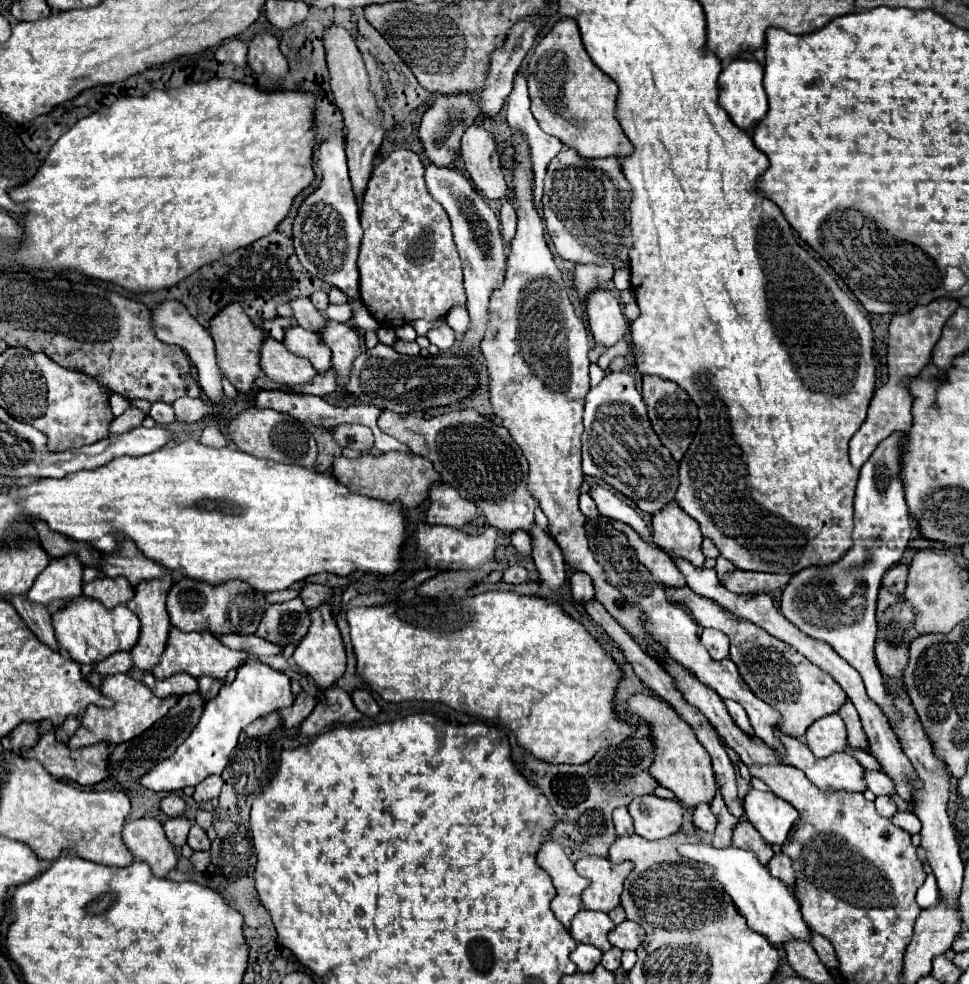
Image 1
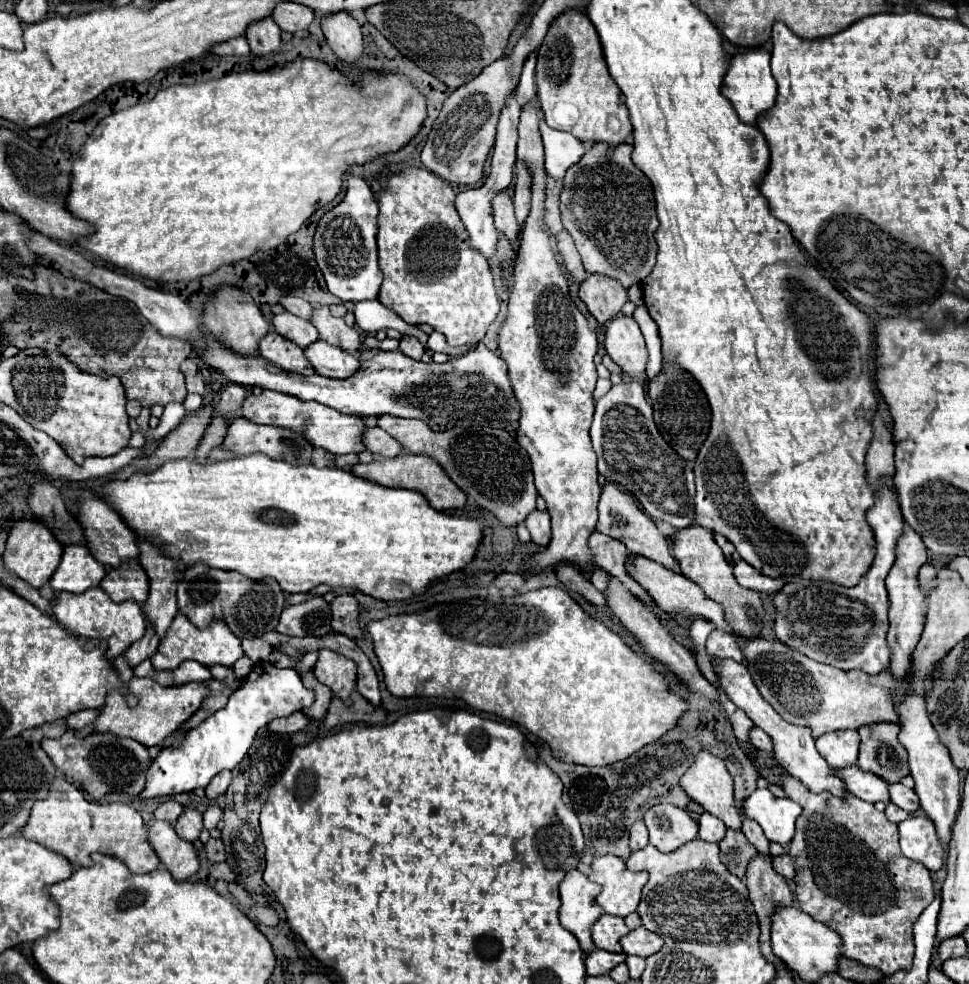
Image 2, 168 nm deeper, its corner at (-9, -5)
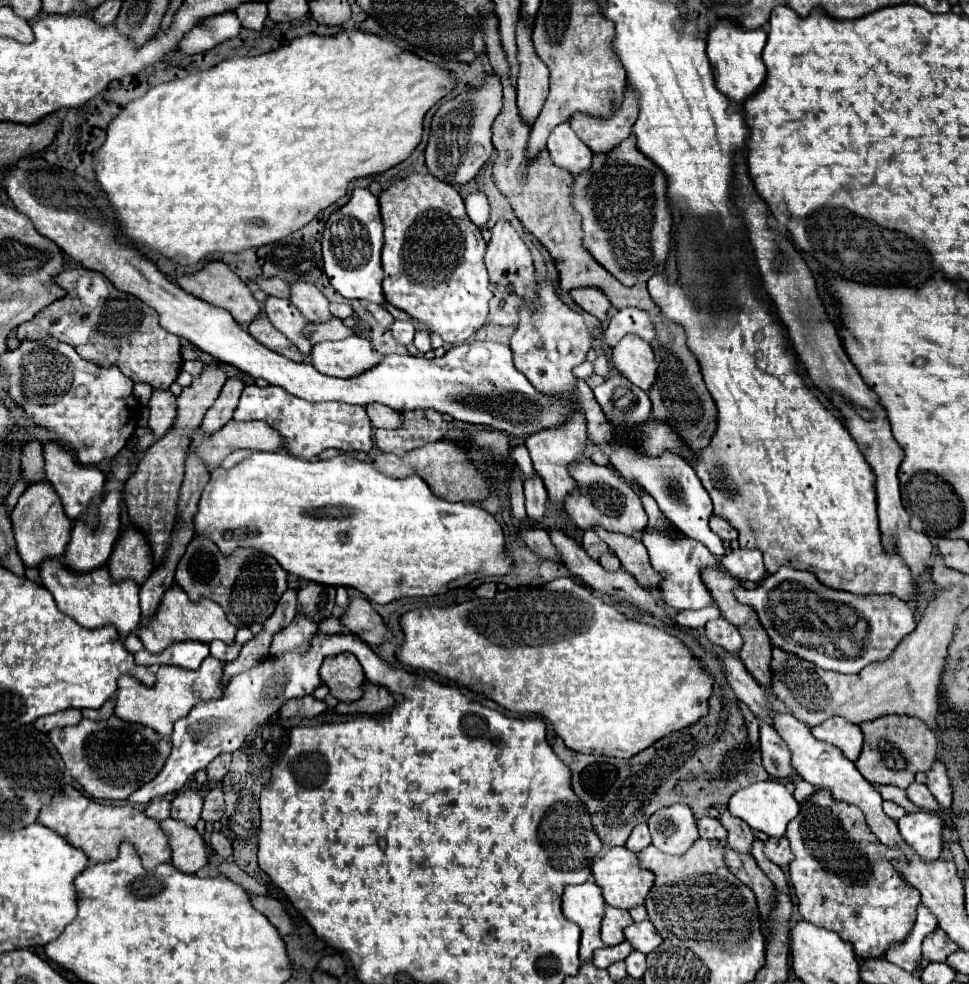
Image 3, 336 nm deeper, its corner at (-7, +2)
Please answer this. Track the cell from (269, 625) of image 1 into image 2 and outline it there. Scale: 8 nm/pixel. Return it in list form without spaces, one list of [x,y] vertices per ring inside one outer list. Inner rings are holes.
[[[323,597],[285,607],[277,631],[291,637],[321,637],[331,631],[331,607]]]

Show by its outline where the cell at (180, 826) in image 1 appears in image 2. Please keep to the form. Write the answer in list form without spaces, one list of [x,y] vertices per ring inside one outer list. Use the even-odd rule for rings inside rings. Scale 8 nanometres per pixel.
[[[185,807],[181,817],[175,823],[177,835],[185,841],[195,841],[199,837],[201,829],[203,829],[203,815],[193,807]]]

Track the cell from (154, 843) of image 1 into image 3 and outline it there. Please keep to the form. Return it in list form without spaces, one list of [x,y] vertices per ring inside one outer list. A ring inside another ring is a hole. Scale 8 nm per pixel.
[[[167,818],[159,822],[161,830],[165,832],[169,846],[171,846],[171,862],[177,870],[195,874],[199,868],[207,864],[205,842],[195,828],[189,828],[185,822]]]

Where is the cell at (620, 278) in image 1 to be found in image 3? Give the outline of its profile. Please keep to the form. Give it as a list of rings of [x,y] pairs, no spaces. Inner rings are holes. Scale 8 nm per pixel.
[[[629,136],[609,152],[593,154],[591,168],[575,174],[571,204],[581,214],[583,246],[625,286],[647,282],[663,270],[671,238],[665,190],[663,172],[637,152],[635,136]]]

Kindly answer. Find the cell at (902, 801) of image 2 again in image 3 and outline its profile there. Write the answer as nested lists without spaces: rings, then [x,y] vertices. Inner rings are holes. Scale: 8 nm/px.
[[[913,782],[913,784],[907,786],[905,792],[907,792],[909,802],[913,802],[917,808],[925,808],[925,810],[931,810],[931,812],[939,812],[941,810],[941,806],[935,802],[935,798],[931,796],[931,792],[927,790],[925,784]]]

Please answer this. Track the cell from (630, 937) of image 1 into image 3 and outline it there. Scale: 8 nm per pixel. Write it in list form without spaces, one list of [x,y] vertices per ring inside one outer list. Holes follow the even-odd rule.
[[[649,920],[639,922],[639,924],[631,924],[623,932],[625,932],[627,942],[633,946],[633,950],[639,950],[643,954],[653,952],[663,942],[663,938],[659,936],[659,932],[655,930],[655,926]]]

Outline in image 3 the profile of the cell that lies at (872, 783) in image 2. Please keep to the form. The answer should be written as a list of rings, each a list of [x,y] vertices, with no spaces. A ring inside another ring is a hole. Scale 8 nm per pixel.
[[[875,784],[875,790],[883,796],[883,800],[891,800],[891,802],[897,802],[901,804],[907,812],[917,812],[917,808],[913,804],[907,802],[907,796],[905,796],[905,790],[903,788],[895,788],[895,786],[883,786],[883,784]]]

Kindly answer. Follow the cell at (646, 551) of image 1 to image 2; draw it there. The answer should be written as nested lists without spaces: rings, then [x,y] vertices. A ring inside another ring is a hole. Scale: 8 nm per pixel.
[[[607,481],[601,489],[603,491],[601,491],[601,501],[599,501],[599,521],[597,521],[593,531],[599,531],[603,535],[609,535],[609,537],[621,541],[635,555],[643,555],[647,559],[653,559],[653,561],[661,563],[663,567],[667,567],[671,571],[679,571],[679,565],[677,565],[675,557],[671,555],[669,541],[661,535],[655,521],[645,511],[639,509],[633,495],[617,489],[617,485],[611,483],[611,481]]]

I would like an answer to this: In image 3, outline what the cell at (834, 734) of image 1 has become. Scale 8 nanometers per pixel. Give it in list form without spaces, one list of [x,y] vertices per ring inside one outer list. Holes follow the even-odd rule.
[[[829,718],[827,722],[813,728],[813,736],[839,748],[851,762],[855,762],[861,754],[863,734],[857,724],[851,724],[845,718]]]

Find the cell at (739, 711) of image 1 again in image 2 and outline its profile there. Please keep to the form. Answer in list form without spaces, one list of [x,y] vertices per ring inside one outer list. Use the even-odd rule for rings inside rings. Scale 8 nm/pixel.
[[[755,727],[755,729],[751,731],[751,743],[753,743],[759,751],[771,753],[771,749],[773,749],[773,741],[769,741],[769,735],[767,735],[763,729],[759,729],[759,727]]]

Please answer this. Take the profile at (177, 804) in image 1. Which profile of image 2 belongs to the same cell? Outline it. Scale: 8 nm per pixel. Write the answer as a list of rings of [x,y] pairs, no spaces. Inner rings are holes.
[[[165,801],[165,803],[161,803],[161,805],[155,809],[153,817],[155,817],[155,819],[161,819],[161,821],[167,821],[167,823],[175,823],[177,817],[181,815],[181,811],[183,811],[183,807],[181,807],[179,803],[175,803],[175,801]]]

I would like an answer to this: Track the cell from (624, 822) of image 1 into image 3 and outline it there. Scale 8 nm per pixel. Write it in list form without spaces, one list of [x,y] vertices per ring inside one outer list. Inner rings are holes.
[[[641,822],[641,824],[637,824],[637,826],[633,828],[633,832],[631,832],[629,840],[627,840],[627,848],[633,850],[633,852],[639,852],[639,850],[643,850],[643,848],[649,846],[649,844],[651,844],[651,836],[649,836],[647,824]]]

